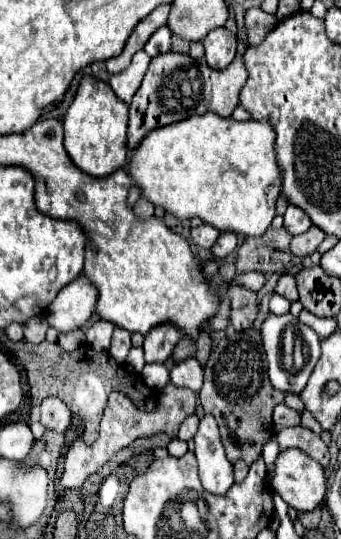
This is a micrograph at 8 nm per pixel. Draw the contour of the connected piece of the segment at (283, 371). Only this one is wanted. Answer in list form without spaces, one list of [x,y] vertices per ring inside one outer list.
[[[269,313],[261,325],[261,339],[263,339],[263,349],[267,355],[267,363],[269,363],[269,381],[271,385],[275,385],[281,391],[289,391],[289,393],[299,393],[309,375],[311,369],[315,367],[321,349],[319,349],[319,337],[315,335],[315,331],[311,331],[307,325],[303,325],[295,315],[287,313],[287,315],[273,315]]]

